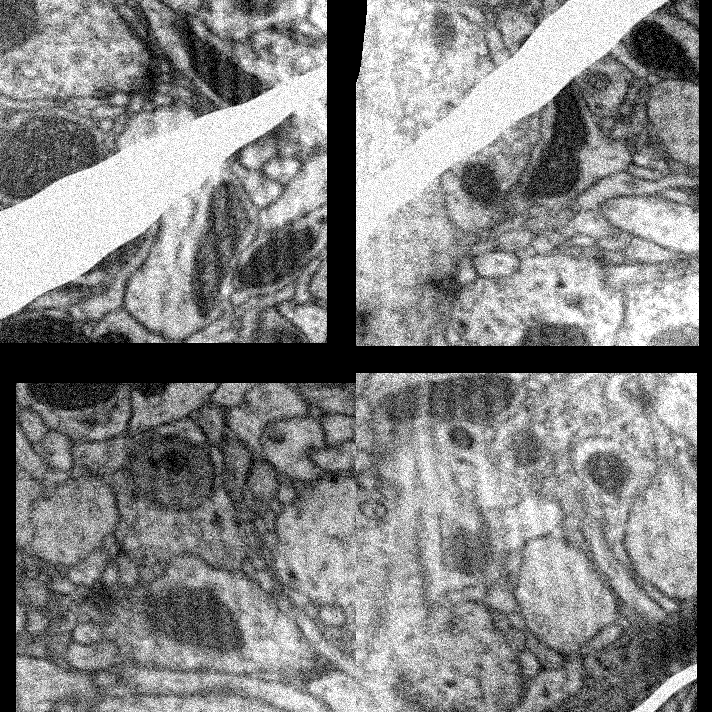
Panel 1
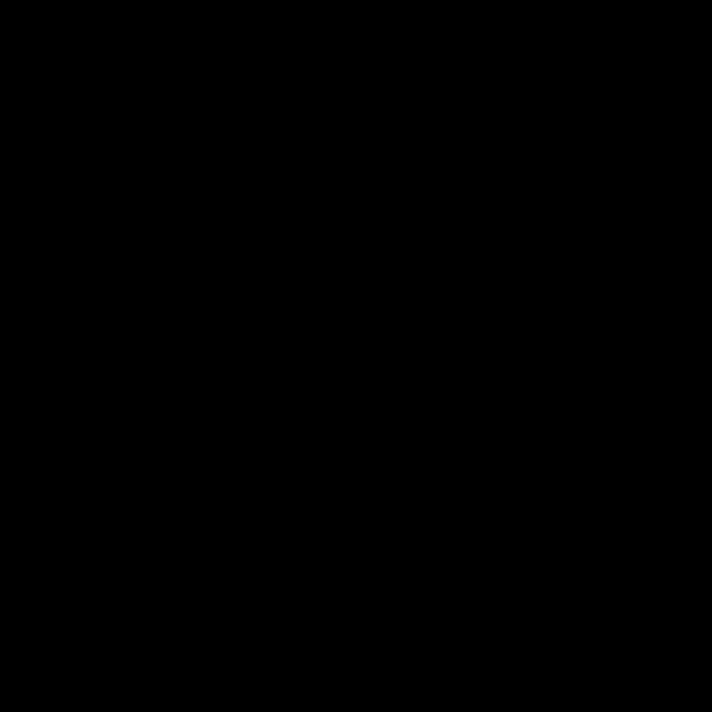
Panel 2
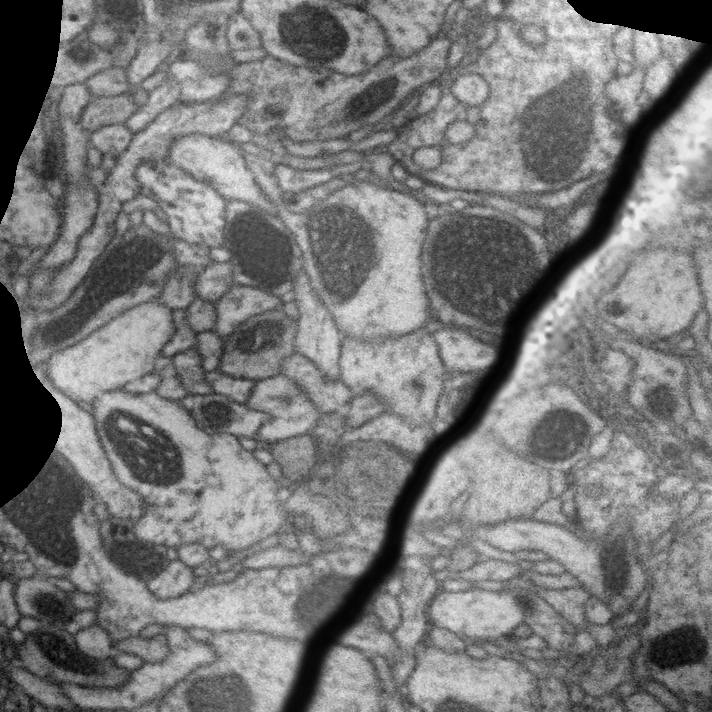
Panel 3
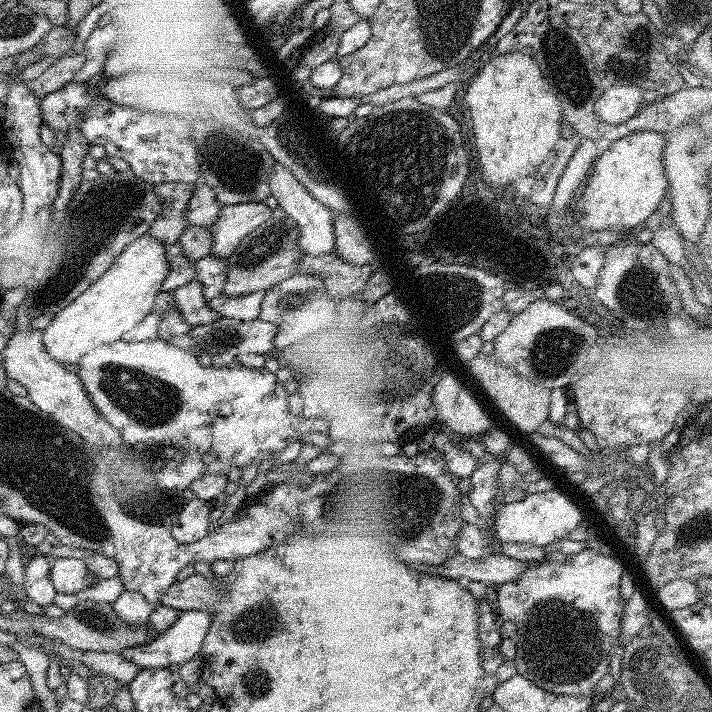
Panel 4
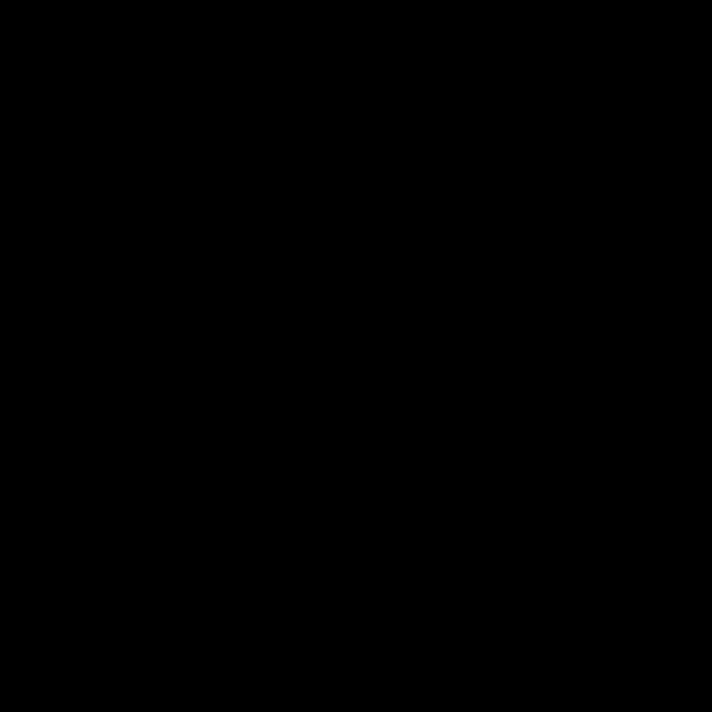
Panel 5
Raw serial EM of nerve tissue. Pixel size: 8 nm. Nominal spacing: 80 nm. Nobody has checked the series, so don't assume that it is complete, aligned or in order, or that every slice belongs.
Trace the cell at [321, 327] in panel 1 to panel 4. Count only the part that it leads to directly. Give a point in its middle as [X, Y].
[237, 220]

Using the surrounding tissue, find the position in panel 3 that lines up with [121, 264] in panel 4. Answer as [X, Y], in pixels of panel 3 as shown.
[141, 313]

